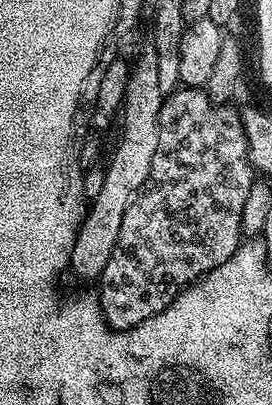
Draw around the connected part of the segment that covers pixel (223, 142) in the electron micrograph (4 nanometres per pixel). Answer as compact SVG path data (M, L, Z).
M181 87L166 96L163 107L159 111L159 151L155 151L155 160L151 163L151 175L131 203L131 207L127 209L127 215L123 217L123 227L119 229L119 239L113 257L109 260L99 278L101 314L104 315L106 323L112 329L134 329L139 323L159 315L189 285L205 276L206 273L211 272L215 267L219 267L227 259L231 259L234 251L243 244L241 231L243 206L247 203L248 193L251 192L255 180L255 170L249 162L247 135L241 122L241 113L229 108L233 107L212 101L208 92L199 87Z

